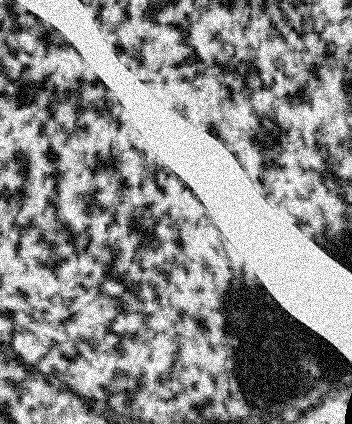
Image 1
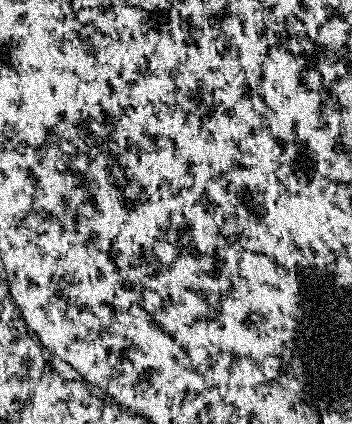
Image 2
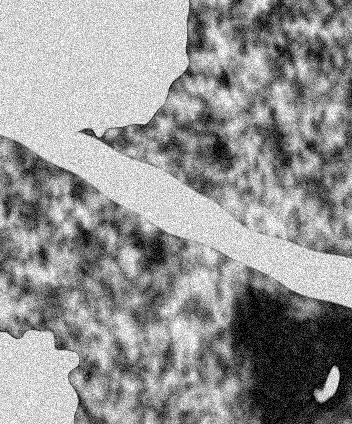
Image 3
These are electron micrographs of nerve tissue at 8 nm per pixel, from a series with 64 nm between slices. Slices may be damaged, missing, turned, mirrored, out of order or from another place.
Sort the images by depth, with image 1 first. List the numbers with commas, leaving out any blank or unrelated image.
1, 2, 3

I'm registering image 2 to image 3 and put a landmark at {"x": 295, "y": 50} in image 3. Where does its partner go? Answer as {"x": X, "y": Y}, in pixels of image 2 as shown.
{"x": 321, "y": 57}

